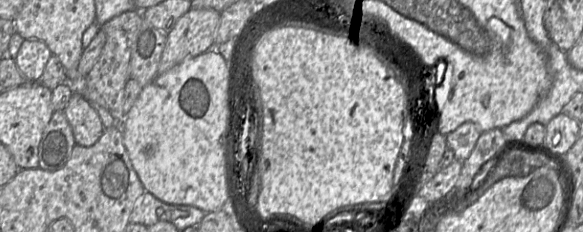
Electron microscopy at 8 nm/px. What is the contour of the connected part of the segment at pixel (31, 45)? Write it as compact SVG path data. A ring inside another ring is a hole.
M25 39L17 53L17 68L30 83L39 83L45 65L52 52L47 45L36 39Z

